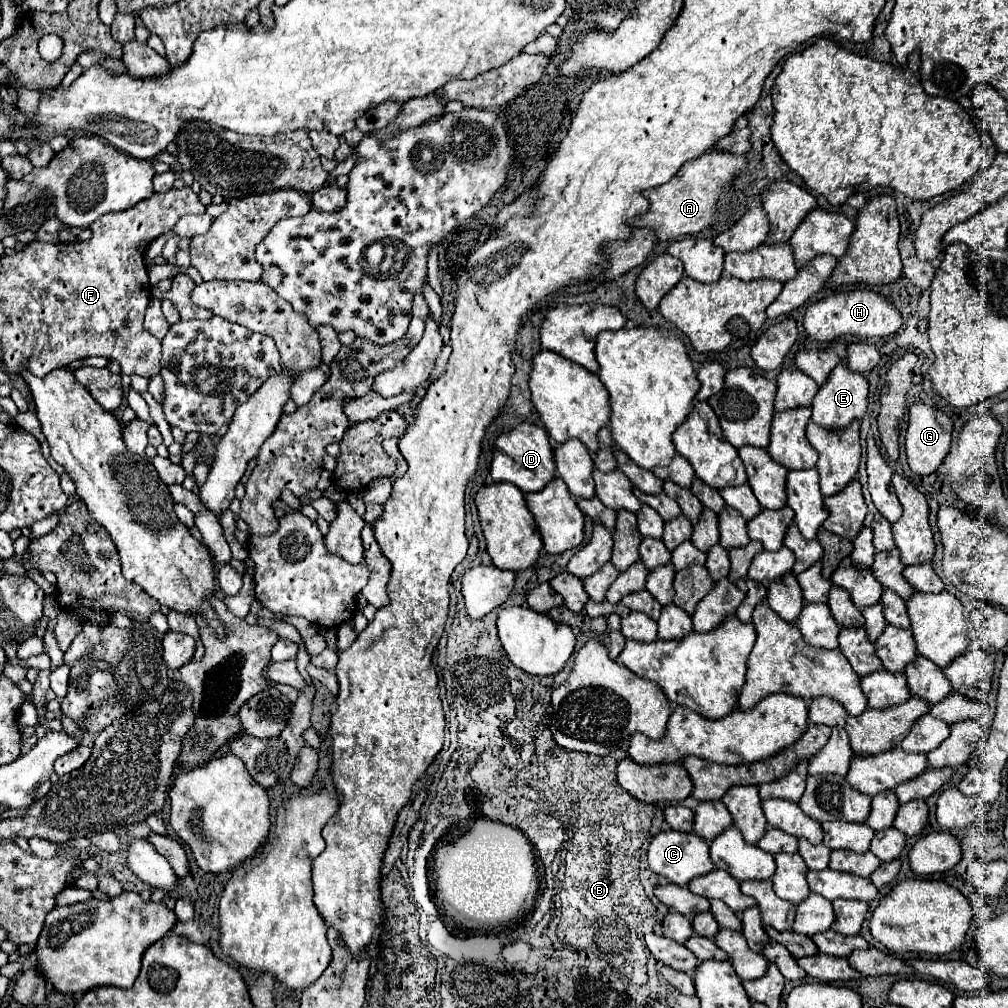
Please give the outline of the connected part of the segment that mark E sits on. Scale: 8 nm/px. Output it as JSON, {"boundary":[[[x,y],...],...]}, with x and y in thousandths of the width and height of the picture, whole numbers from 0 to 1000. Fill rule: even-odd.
{"boundary":[[[829,362],[819,380],[812,386],[806,398],[806,418],[819,426],[837,426],[843,418],[855,416],[861,404],[861,378],[855,370],[843,368],[839,362]]]}

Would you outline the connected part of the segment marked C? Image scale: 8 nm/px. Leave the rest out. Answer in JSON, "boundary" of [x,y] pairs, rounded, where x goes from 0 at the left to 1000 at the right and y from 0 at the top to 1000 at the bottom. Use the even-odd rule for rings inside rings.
{"boundary":[[[655,824],[643,840],[643,858],[649,866],[661,870],[665,876],[671,878],[683,878],[685,872],[704,866],[708,862],[706,854],[704,854],[704,846],[702,846],[702,836],[688,828],[688,826],[675,826],[675,824]]]}

